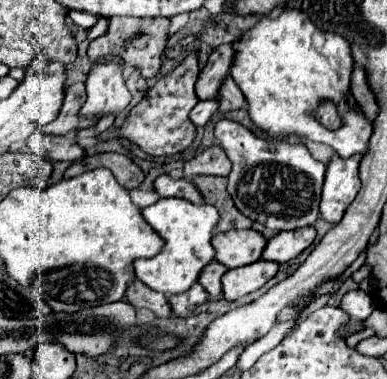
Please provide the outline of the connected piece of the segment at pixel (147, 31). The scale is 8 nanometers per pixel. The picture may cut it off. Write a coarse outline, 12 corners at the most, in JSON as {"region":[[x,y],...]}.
{"region":[[113,16],[89,58],[121,58],[155,78],[169,18]]}

